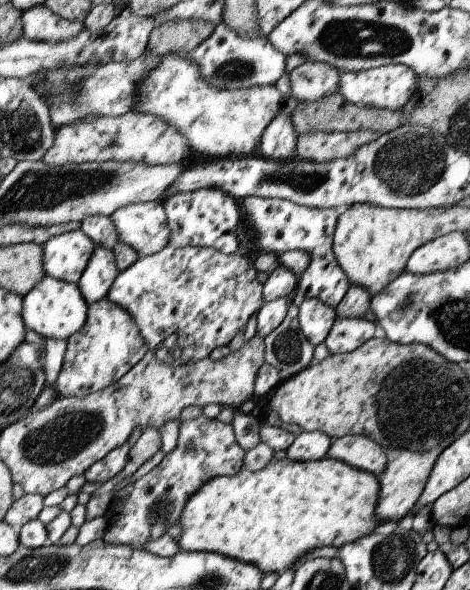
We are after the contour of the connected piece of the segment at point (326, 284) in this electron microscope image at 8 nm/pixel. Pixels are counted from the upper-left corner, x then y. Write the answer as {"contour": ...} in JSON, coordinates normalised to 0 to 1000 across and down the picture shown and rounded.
{"contour":[[[521,334],[509,341],[517,376],[526,378],[538,408],[540,437],[555,429],[600,431],[609,425],[649,425],[657,429],[657,453],[634,476],[623,500],[640,507],[679,503],[700,520],[717,520],[734,503],[745,480],[738,466],[713,439],[709,425],[711,395],[723,356],[679,354],[632,347],[594,336]]]}

